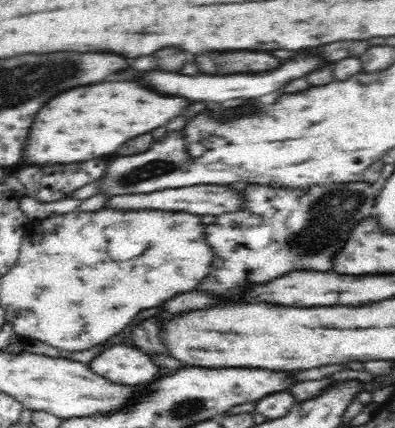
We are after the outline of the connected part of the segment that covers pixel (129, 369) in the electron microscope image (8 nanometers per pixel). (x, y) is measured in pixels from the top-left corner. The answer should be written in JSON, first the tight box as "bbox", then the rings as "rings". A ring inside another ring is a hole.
{"bbox":[89,346,157,384],"rings":[[[113,346],[89,362],[97,376],[117,384],[143,384],[155,378],[157,366],[139,350],[129,346]]]}

